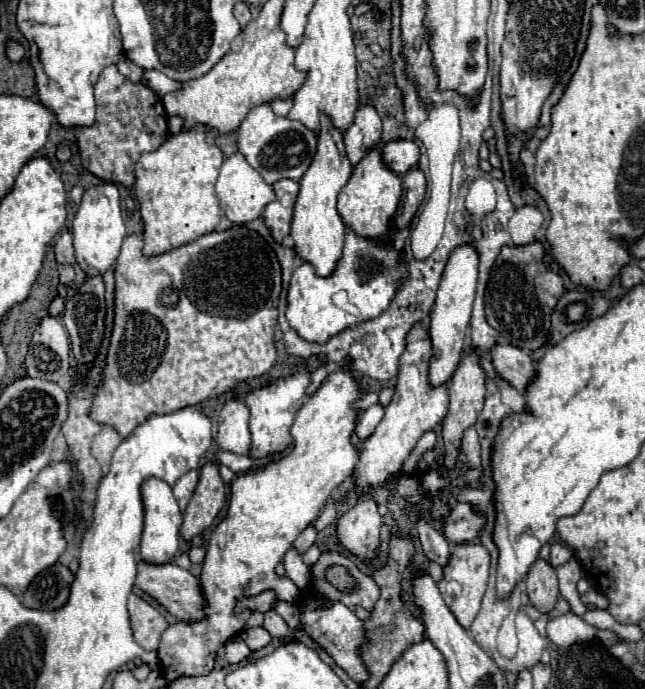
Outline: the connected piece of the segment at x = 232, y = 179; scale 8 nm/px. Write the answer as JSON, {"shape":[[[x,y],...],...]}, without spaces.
{"shape":[[[235,152],[233,156],[229,156],[219,172],[219,180],[217,180],[217,198],[221,202],[221,208],[225,212],[225,216],[235,222],[235,224],[245,224],[249,220],[255,220],[263,214],[263,208],[275,200],[275,192],[273,186],[267,184],[263,180],[263,176],[259,176],[259,172],[255,172],[255,168],[251,168],[245,160],[245,156],[241,152]]]}

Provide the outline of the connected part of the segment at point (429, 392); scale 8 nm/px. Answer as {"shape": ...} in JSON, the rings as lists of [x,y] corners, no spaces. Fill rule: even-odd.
{"shape":[[[415,322],[407,334],[407,346],[399,362],[399,376],[391,404],[385,408],[385,416],[377,426],[375,434],[369,440],[363,440],[359,446],[359,464],[355,470],[355,482],[359,490],[377,488],[383,480],[401,472],[403,462],[409,452],[415,448],[417,440],[433,430],[447,414],[449,394],[447,382],[433,386],[429,382],[429,360],[431,360],[431,342],[423,322]]]}

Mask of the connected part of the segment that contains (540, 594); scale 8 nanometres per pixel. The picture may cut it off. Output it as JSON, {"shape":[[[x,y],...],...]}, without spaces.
{"shape":[[[537,558],[527,572],[525,584],[527,584],[527,594],[531,602],[541,612],[551,612],[555,606],[555,600],[559,598],[555,568],[543,558]]]}

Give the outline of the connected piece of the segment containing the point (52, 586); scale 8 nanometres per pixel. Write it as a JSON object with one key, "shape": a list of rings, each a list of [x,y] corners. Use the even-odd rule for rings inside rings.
{"shape":[[[57,562],[33,578],[21,602],[33,610],[57,610],[69,600],[73,578],[73,572]]]}

